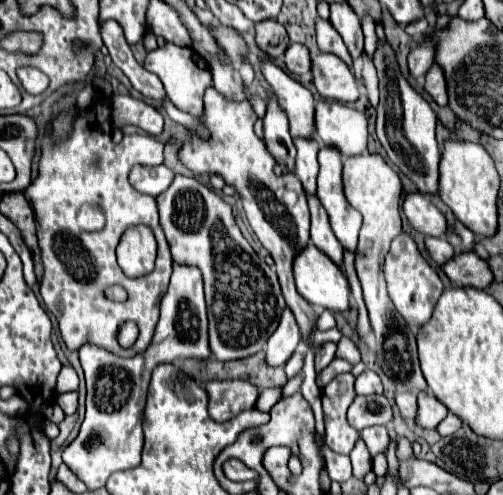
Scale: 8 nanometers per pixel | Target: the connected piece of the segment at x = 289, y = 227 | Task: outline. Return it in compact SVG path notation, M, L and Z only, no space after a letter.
M213 86L205 90L203 100L203 114L199 122L209 130L209 138L199 138L195 132L189 132L189 140L177 152L179 162L189 168L195 176L201 174L219 174L227 184L233 184L237 190L247 220L263 244L263 248L275 260L275 268L279 274L279 282L283 288L283 296L287 306L291 306L291 294L297 294L291 264L295 252L307 246L309 240L309 208L307 196L303 196L303 188L295 174L275 176L273 166L275 160L267 152L261 138L255 136L253 124L257 114L247 102L235 102L219 94Z

